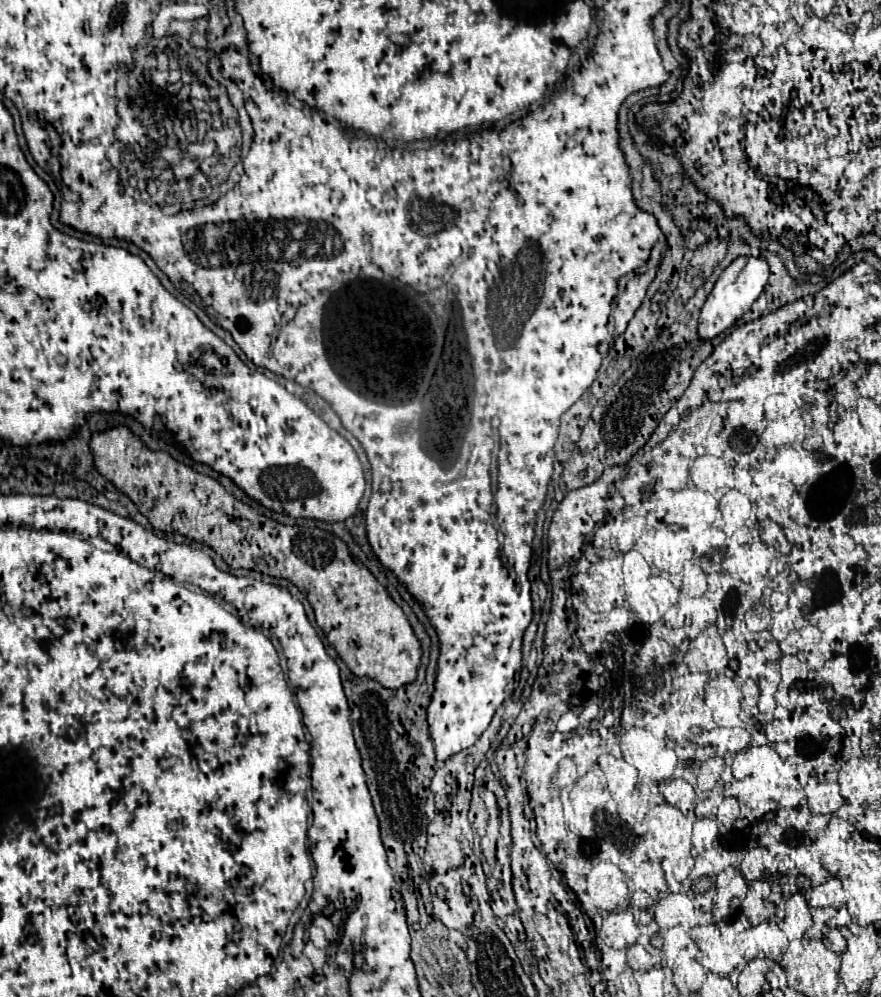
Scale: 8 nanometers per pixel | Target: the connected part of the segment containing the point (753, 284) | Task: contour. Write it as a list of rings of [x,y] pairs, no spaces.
[[[738,257],[736,261],[732,261],[732,265],[722,271],[720,279],[716,281],[712,293],[708,295],[708,299],[702,307],[700,323],[698,323],[700,339],[710,341],[710,339],[718,337],[720,333],[724,333],[728,327],[732,327],[752,307],[752,303],[760,297],[766,281],[768,281],[768,275],[770,275],[768,265],[760,257]]]

